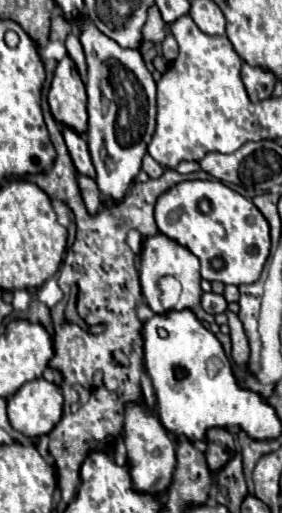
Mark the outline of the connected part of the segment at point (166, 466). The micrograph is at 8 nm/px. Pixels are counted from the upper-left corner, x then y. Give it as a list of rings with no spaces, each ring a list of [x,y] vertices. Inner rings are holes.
[[[128,404],[124,442],[128,450],[128,470],[132,478],[132,488],[150,496],[160,496],[172,482],[172,472],[176,466],[176,442],[174,436],[162,426],[162,422],[152,414],[146,404]]]

